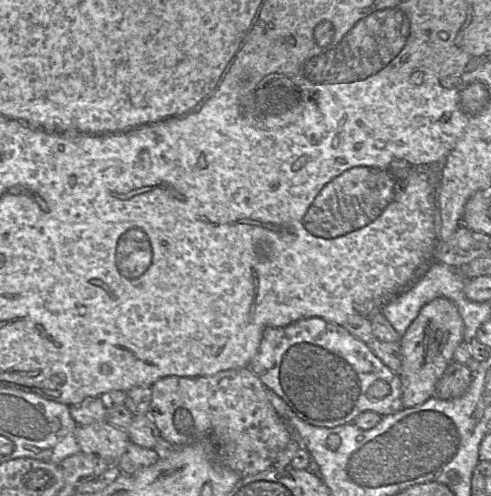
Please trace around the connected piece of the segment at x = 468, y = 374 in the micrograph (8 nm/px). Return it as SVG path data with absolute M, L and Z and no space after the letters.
M453 360L435 386L434 396L441 400L459 398L472 382L472 372L465 364Z

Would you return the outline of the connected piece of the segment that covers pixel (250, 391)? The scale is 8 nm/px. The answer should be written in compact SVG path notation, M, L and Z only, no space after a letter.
M249 367L220 371L210 376L168 376L152 386L150 417L160 435L176 447L210 439L214 459L242 476L255 475L273 467L280 452L292 440L285 422L267 396L267 388Z

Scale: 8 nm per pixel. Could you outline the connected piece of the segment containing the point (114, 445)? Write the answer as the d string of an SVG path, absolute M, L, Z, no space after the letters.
M107 422L86 426L77 424L75 436L82 453L102 458L110 465L117 465L131 443L125 431Z

